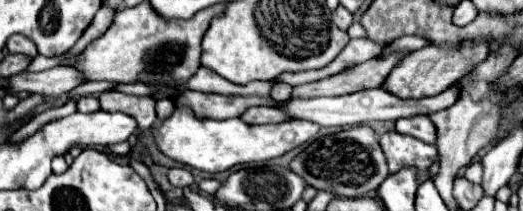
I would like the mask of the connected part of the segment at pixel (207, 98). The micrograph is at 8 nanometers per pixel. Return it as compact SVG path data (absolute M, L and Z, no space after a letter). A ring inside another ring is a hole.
M183 91L181 97L175 99L175 105L189 105L193 107L197 117L209 117L209 119L229 119L243 115L249 107L279 107L281 101L275 101L271 97L225 97L215 93L197 93L197 91Z

